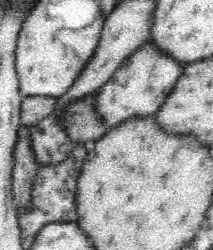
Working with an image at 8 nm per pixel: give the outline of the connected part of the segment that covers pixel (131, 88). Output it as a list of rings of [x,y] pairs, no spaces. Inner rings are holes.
[[[148,40],[138,51],[127,57],[122,65],[112,74],[112,77],[100,89],[94,91],[97,95],[96,112],[108,130],[129,119],[138,119],[145,116],[155,116],[168,93],[174,89],[178,78],[182,75],[184,66],[178,63],[173,56],[167,56],[156,44]]]

